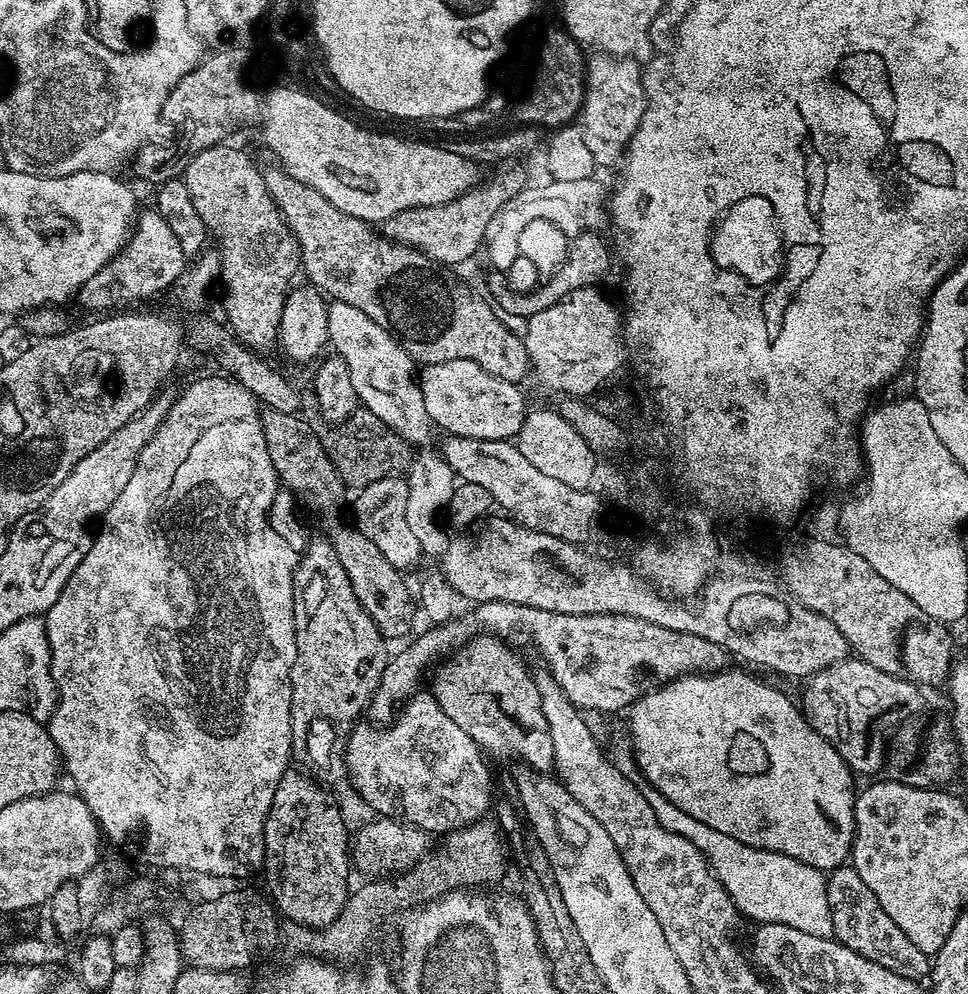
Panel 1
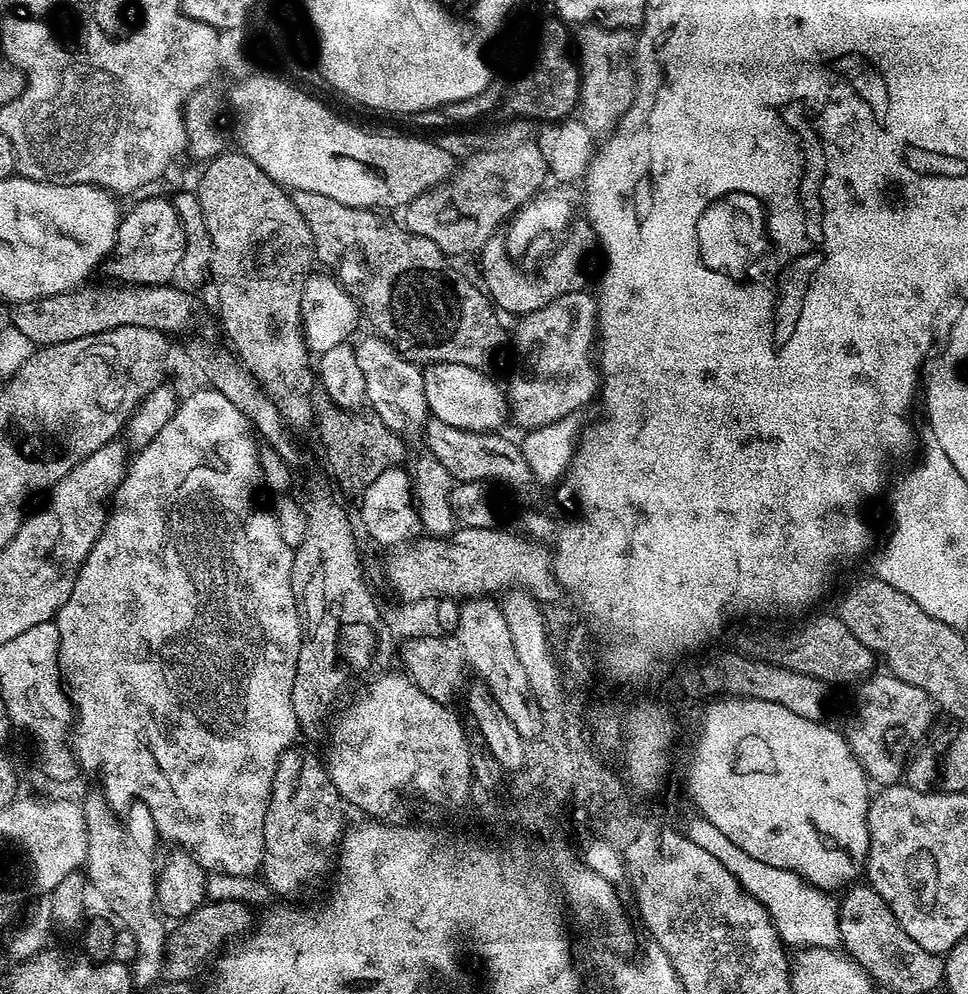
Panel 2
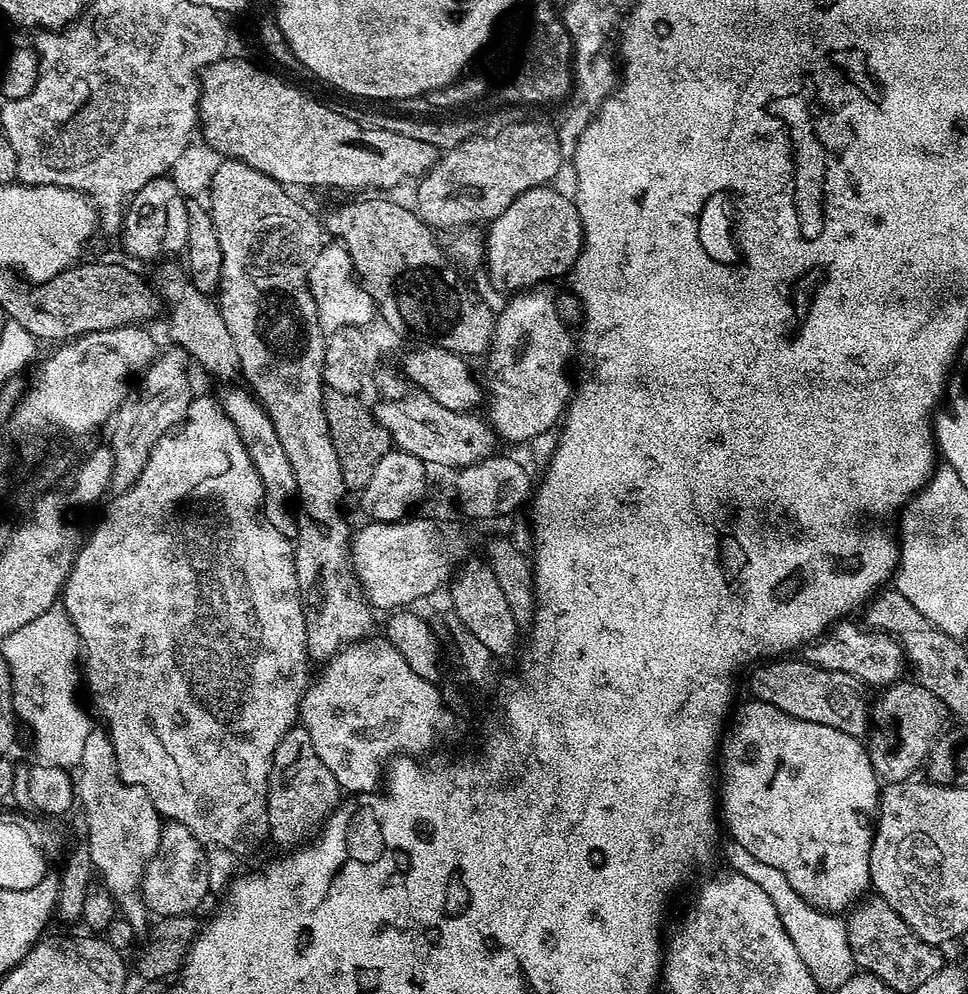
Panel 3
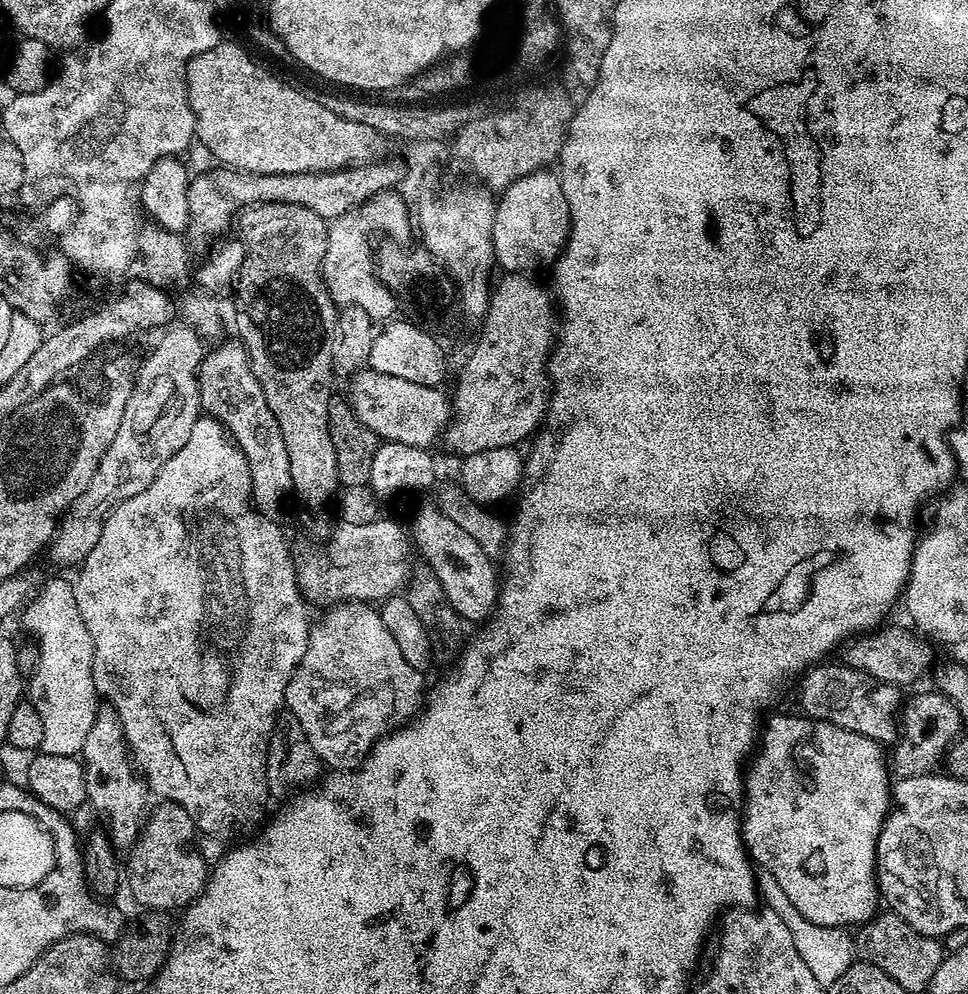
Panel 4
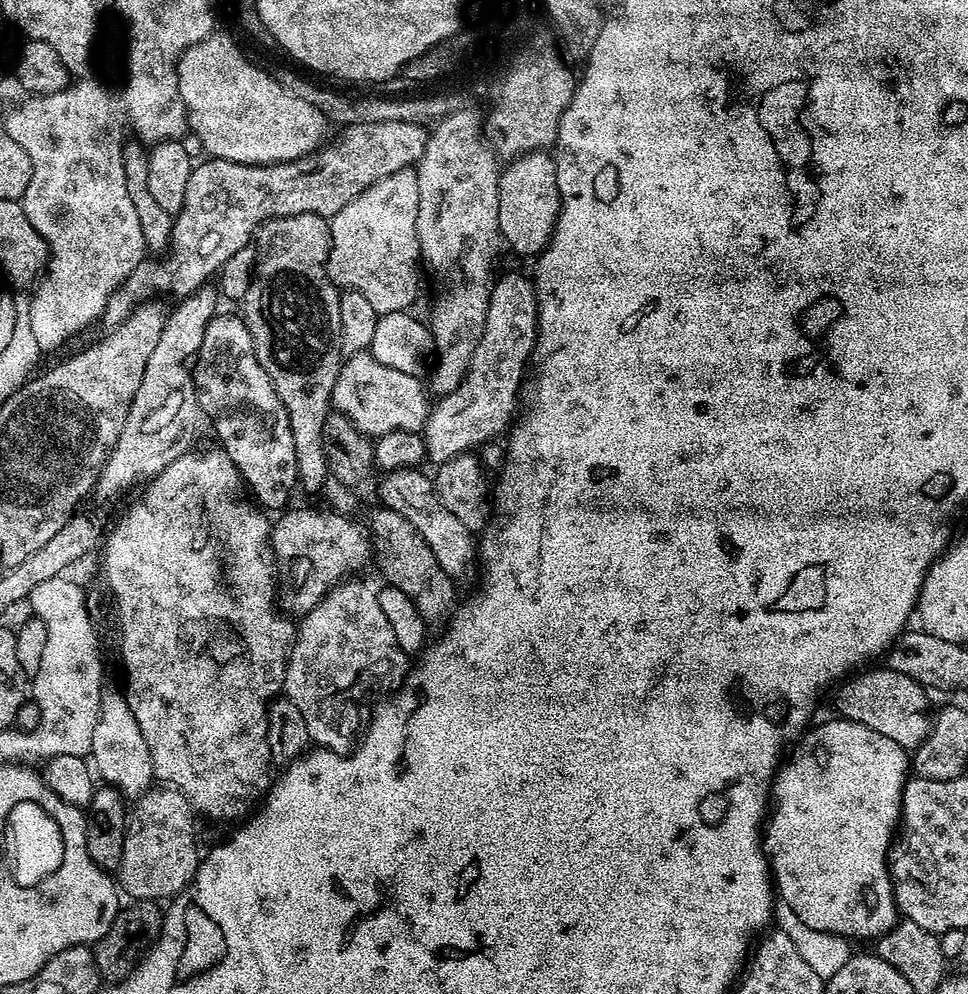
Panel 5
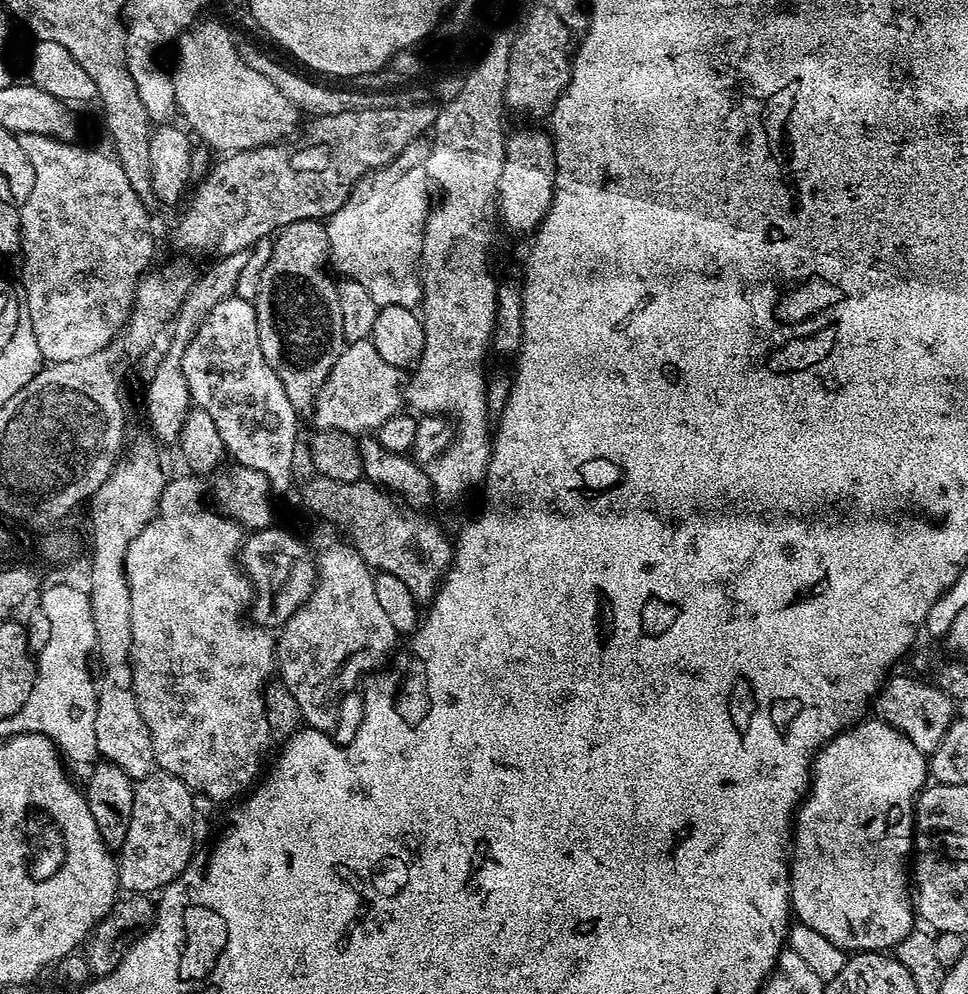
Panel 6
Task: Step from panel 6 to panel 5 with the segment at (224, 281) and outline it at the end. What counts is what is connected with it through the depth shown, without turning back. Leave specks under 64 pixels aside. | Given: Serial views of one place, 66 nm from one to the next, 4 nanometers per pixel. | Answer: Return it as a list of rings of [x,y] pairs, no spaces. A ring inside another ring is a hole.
[[[210,287],[194,290],[177,303],[180,305],[176,309],[173,307],[169,311],[162,338],[158,338],[158,346],[154,346],[154,354],[150,354],[150,362],[146,362],[146,374],[142,374],[142,382],[138,382],[138,390],[126,414],[122,434],[96,480],[94,496],[98,499],[112,500],[130,491],[135,484],[143,485],[151,481],[162,469],[170,466],[170,462],[193,447],[198,405],[189,365],[199,354],[207,324],[218,312],[218,292],[215,287]]]

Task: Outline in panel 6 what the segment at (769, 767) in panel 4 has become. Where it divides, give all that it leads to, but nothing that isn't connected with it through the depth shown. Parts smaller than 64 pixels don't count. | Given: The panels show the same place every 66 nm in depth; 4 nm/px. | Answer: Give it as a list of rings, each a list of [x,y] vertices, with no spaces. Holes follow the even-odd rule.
[[[879,718],[861,719],[850,728],[838,733],[835,738],[823,744],[810,769],[810,791],[800,801],[794,817],[794,835],[790,841],[790,863],[788,865],[788,898],[795,919],[801,924],[818,930],[825,938],[830,938],[834,946],[844,949],[845,953],[883,952],[895,949],[914,930],[914,896],[910,891],[910,853],[914,848],[914,801],[929,783],[929,757],[906,738],[894,726]]]

